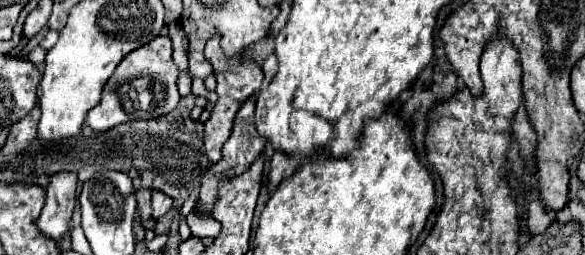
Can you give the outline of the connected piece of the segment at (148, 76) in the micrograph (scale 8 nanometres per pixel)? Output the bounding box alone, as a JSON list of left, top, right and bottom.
[87,35,179,131]

